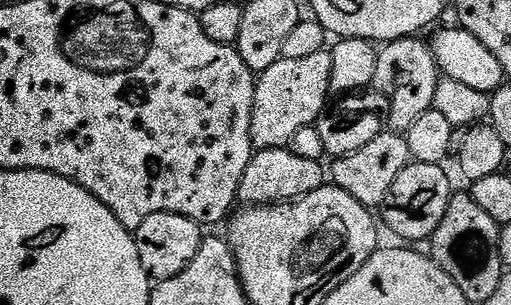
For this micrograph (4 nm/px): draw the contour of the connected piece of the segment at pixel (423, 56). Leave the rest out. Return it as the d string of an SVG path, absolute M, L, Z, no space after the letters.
M392 42L386 50L380 52L378 70L374 70L374 85L379 88L396 88L392 92L392 102L388 106L387 127L401 134L417 121L422 114L431 111L436 99L436 87L442 79L432 58L432 49L427 43L416 44L409 52L404 52L405 45Z

